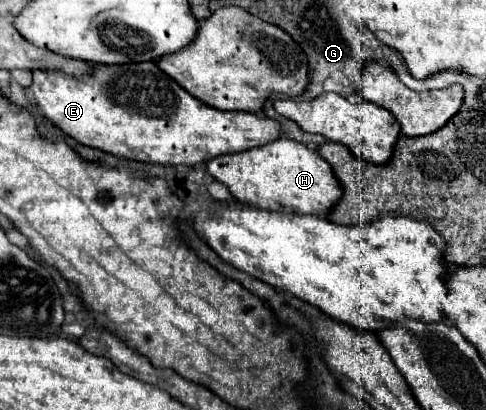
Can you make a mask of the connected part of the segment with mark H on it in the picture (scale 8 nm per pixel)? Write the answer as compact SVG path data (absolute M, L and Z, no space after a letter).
M279 137L261 147L253 147L239 153L215 157L205 163L207 171L229 187L237 201L259 205L263 209L275 209L285 213L311 213L327 215L331 205L339 201L341 187L333 177L331 167L323 157L309 149L305 143Z

